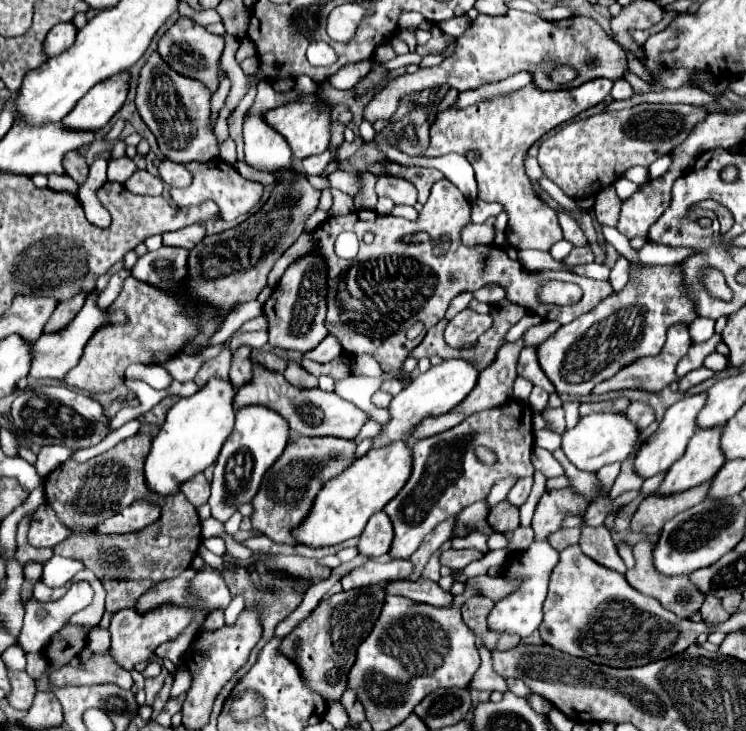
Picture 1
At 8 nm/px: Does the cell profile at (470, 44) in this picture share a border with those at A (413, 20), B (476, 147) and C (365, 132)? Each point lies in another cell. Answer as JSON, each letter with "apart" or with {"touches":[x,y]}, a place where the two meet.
{"A":"apart","B":{"touches":[570,87]},"C":{"touches":[368,121]}}

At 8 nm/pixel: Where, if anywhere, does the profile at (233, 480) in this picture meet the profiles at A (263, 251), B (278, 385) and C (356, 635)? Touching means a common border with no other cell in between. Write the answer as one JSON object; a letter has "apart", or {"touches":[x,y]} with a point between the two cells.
{"A":"apart","B":{"touches":[273,411]},"C":"apart"}

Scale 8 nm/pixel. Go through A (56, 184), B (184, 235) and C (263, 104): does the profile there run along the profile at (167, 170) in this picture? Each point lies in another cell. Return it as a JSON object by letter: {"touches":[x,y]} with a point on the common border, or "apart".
{"A":"apart","B":"apart","C":"apart"}

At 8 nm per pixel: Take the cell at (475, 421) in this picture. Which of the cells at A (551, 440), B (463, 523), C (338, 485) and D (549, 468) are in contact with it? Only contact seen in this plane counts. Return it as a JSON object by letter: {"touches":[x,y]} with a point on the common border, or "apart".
{"A":{"touches":[533,438]},"B":{"touches":[470,505]},"C":{"touches":[404,483]},"D":{"touches":[531,459]}}

